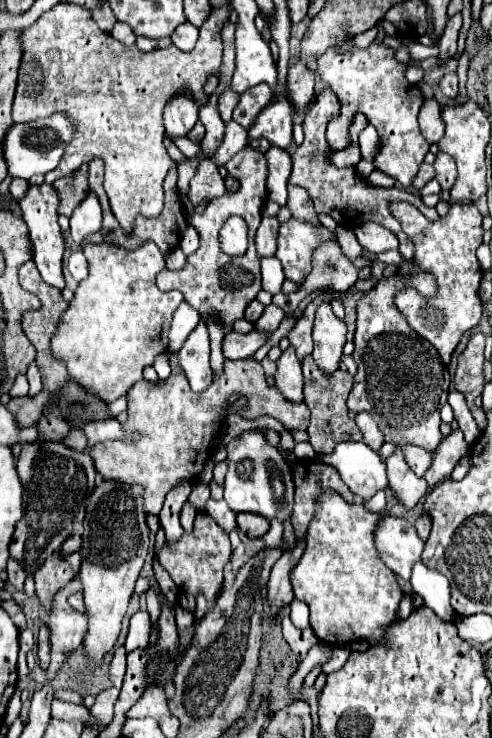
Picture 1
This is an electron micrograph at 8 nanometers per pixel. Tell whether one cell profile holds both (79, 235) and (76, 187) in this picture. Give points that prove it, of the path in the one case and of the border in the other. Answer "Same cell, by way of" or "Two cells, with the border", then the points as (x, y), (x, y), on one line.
Two cells, with the border (69, 217), (72, 217), (74, 210), (76, 210), (76, 208), (80, 206), (80, 204), (86, 199), (86, 196), (88, 196), (88, 194), (91, 191)

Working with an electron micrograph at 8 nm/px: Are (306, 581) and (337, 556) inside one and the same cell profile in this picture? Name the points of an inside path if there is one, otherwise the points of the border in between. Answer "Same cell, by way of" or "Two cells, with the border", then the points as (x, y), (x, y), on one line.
Same cell, by way of (319, 566)

